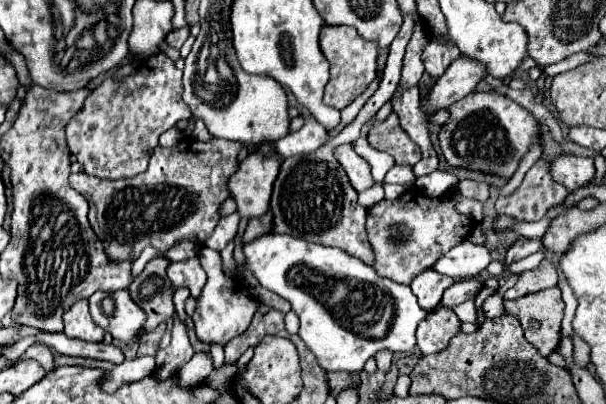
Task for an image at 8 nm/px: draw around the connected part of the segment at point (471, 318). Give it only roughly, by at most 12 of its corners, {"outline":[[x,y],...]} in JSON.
{"outline":[[475,298],[459,304],[453,312],[461,322],[477,324]]}

